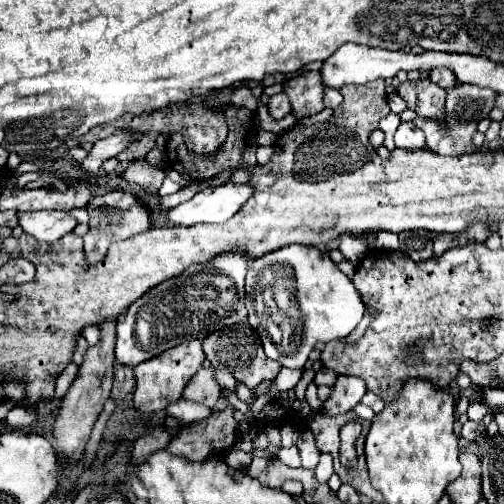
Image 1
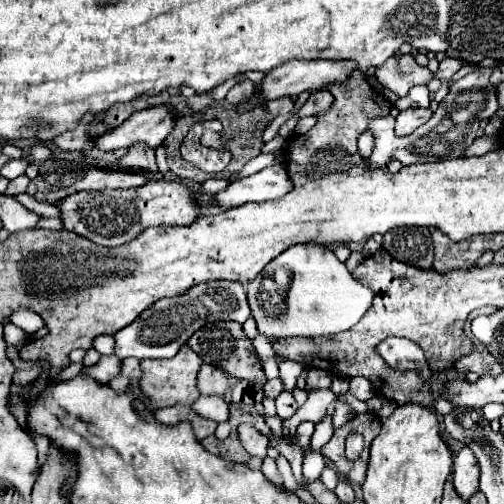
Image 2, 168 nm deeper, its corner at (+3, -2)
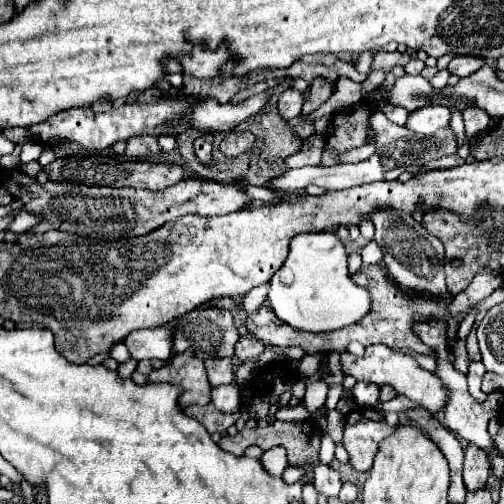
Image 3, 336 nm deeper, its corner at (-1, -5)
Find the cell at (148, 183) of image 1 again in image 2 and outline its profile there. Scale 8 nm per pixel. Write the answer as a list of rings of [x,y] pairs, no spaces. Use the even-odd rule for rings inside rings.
[[[137,143],[137,145],[131,145],[129,151],[125,153],[125,157],[119,161],[121,167],[125,169],[151,169],[155,163],[155,151],[143,143]]]

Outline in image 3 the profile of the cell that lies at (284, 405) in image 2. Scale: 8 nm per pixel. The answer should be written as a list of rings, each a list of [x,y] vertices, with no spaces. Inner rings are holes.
[[[299,404],[299,406],[283,406],[283,408],[277,410],[275,418],[277,420],[287,420],[287,422],[301,422],[301,420],[307,418],[307,410],[305,410],[303,404]]]

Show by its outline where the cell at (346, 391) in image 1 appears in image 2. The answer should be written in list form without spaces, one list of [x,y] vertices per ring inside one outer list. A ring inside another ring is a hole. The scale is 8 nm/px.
[[[353,377],[349,391],[351,391],[359,401],[369,401],[369,399],[373,397],[373,387],[371,387],[369,379],[363,379],[363,377]]]

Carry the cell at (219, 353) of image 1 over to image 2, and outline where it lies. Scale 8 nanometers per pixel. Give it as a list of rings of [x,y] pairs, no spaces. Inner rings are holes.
[[[217,321],[217,323],[207,323],[205,327],[201,327],[199,331],[195,331],[187,345],[203,359],[203,363],[209,363],[209,365],[217,365],[221,367],[227,375],[231,377],[237,377],[237,379],[245,379],[245,381],[251,381],[259,387],[265,385],[267,377],[265,373],[261,371],[261,363],[259,359],[251,353],[253,349],[253,343],[251,339],[243,333],[241,325],[235,323],[235,321]]]

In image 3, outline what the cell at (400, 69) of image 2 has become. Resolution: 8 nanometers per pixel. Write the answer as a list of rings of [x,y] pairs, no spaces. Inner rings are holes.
[[[377,52],[375,54],[375,62],[373,68],[375,70],[383,70],[383,72],[391,72],[395,66],[405,66],[409,62],[409,54],[407,52]]]

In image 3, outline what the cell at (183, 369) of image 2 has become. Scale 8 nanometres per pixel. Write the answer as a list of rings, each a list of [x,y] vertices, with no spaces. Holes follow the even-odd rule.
[[[191,350],[175,354],[163,368],[149,374],[149,382],[155,384],[175,384],[181,386],[179,406],[199,404],[205,406],[211,402],[211,386],[205,374],[203,360],[199,360]]]

